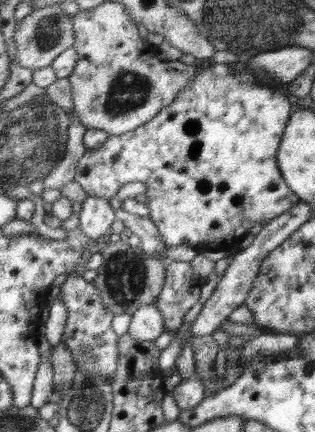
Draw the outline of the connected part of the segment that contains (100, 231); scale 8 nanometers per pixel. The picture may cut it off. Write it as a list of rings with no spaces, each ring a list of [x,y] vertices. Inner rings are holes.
[[[88,196],[82,203],[79,212],[79,233],[85,236],[87,242],[93,242],[106,233],[110,233],[110,226],[117,218],[117,212],[109,204],[109,198]]]

